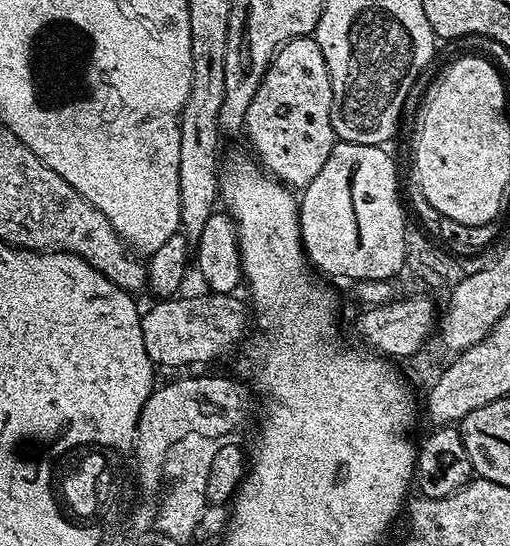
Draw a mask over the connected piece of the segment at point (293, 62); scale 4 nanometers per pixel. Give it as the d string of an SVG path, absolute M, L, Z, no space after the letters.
M302 37L283 43L269 63L267 73L259 85L259 93L255 93L255 98L251 100L245 114L243 131L249 134L249 143L254 151L252 154L261 166L286 187L304 189L311 181L315 181L315 173L323 169L323 161L327 161L335 142L331 125L332 100L327 61L323 61L323 49L319 49L316 38Z

